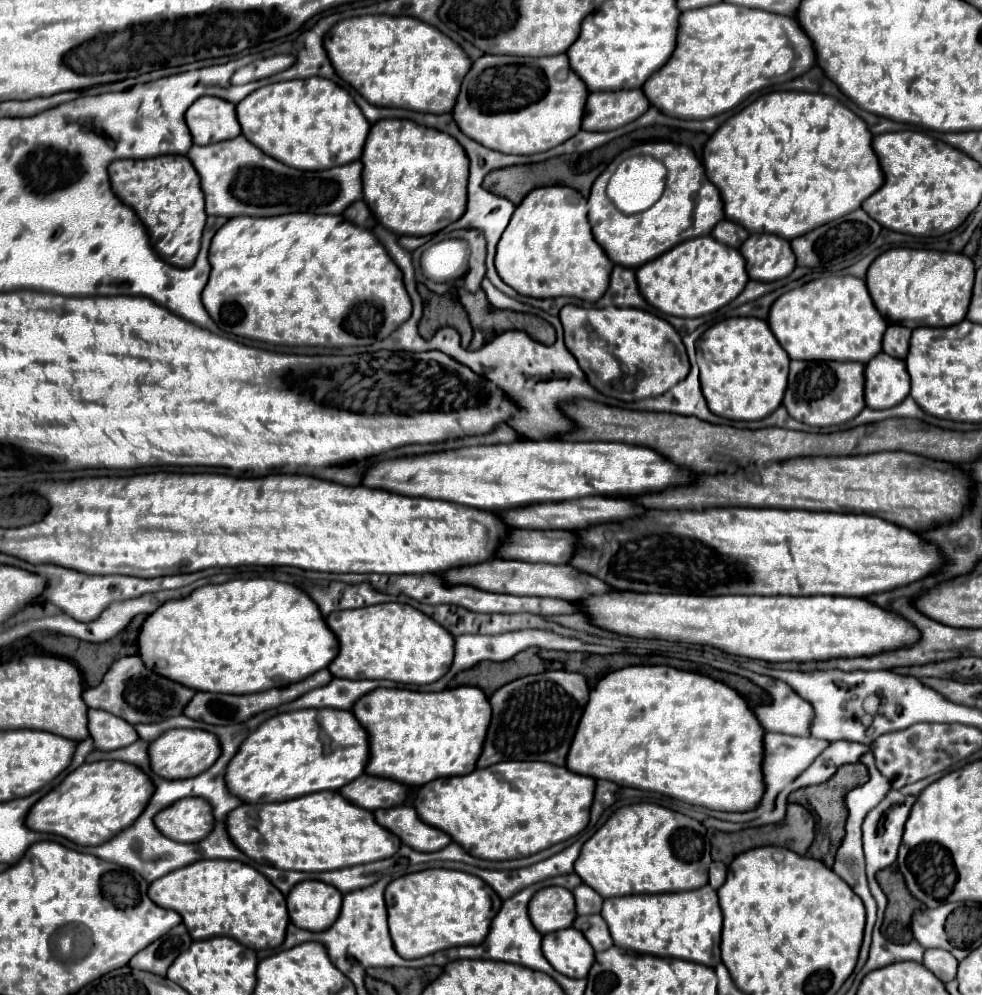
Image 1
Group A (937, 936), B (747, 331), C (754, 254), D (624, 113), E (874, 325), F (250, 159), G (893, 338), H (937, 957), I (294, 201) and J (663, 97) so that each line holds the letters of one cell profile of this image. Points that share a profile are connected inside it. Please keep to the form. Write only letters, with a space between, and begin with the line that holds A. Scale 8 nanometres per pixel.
A
B
C
D
E
F I
G
H
J

